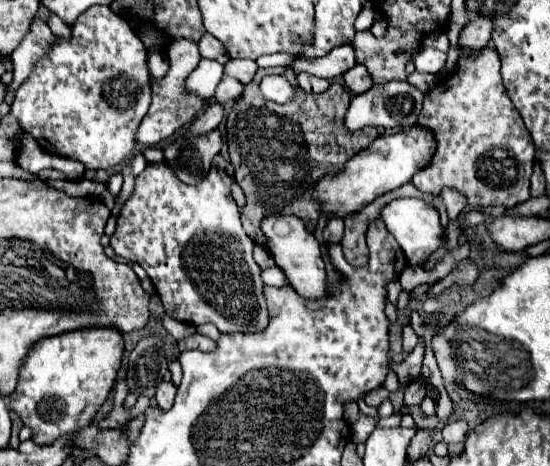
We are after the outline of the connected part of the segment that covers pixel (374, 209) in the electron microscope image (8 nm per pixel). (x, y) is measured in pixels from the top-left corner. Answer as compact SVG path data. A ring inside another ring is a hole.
M412 183L408 185L402 185L400 189L394 189L382 197L376 197L372 203L368 203L364 209L356 211L356 213L350 213L346 217L346 233L344 233L344 247L346 247L346 257L348 261L354 265L354 267L362 267L366 265L368 261L368 247L366 247L366 231L368 231L368 225L370 221L378 219L380 217L380 211L386 203L390 203L392 199L396 197L406 197L406 195L412 195L412 197L420 197L424 201L428 201L432 205L434 197L432 195L426 195L422 191L418 191Z

